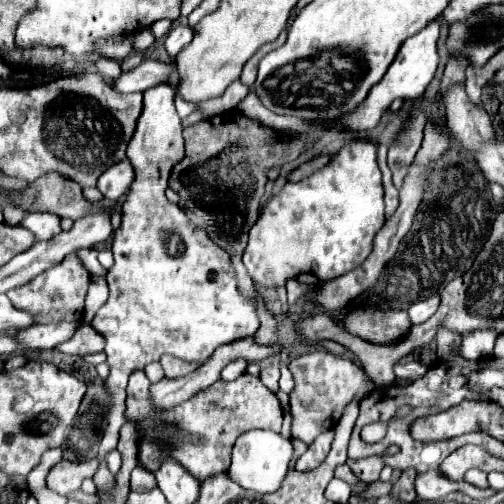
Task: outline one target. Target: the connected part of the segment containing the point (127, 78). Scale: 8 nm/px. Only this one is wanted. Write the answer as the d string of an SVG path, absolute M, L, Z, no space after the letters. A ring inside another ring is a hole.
M144 60L134 70L122 72L114 80L114 88L120 92L146 92L148 88L154 88L158 84L166 84L172 76L172 70L174 70L172 64Z

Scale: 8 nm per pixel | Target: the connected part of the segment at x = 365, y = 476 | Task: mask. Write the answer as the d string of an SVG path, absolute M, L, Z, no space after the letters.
M372 456L372 458L360 458L360 460L348 460L350 470L366 484L378 480L380 470L384 468L384 458L382 456Z

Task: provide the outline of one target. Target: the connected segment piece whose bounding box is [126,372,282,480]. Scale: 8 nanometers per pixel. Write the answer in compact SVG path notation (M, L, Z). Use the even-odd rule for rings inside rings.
M136 372L130 376L130 396L132 398L128 400L128 404L132 406L126 408L126 418L142 424L144 436L140 438L140 464L148 470L156 468L160 456L168 452L176 456L176 460L182 460L182 466L188 468L188 472L192 472L196 480L204 480L204 476L212 476L212 472L228 470L232 444L236 436L240 436L242 432L252 430L252 428L266 428L266 430L280 432L280 426L282 426L280 402L276 394L270 392L260 382L258 376L242 374L234 382L218 380L216 384L208 386L206 390L200 390L192 400L180 404L178 408L163 413L157 412L158 416L152 416L152 408L146 400L148 384L150 382L142 376L142 372ZM134 382L140 382L140 384L134 384Z

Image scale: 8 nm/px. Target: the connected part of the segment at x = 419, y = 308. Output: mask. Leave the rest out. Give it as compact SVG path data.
M434 294L434 296L430 296L430 298L422 300L422 302L414 302L414 304L408 308L410 322L412 322L412 324L422 324L422 322L426 322L426 320L436 312L438 304L440 304L438 294Z

